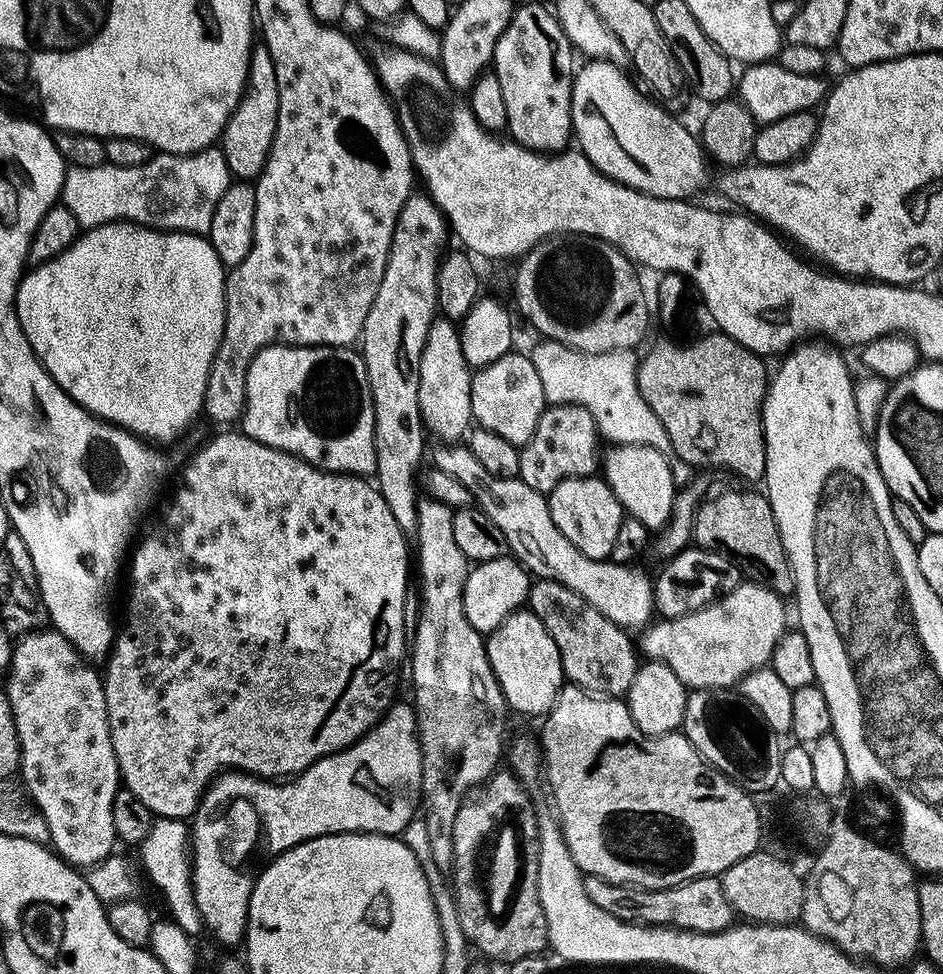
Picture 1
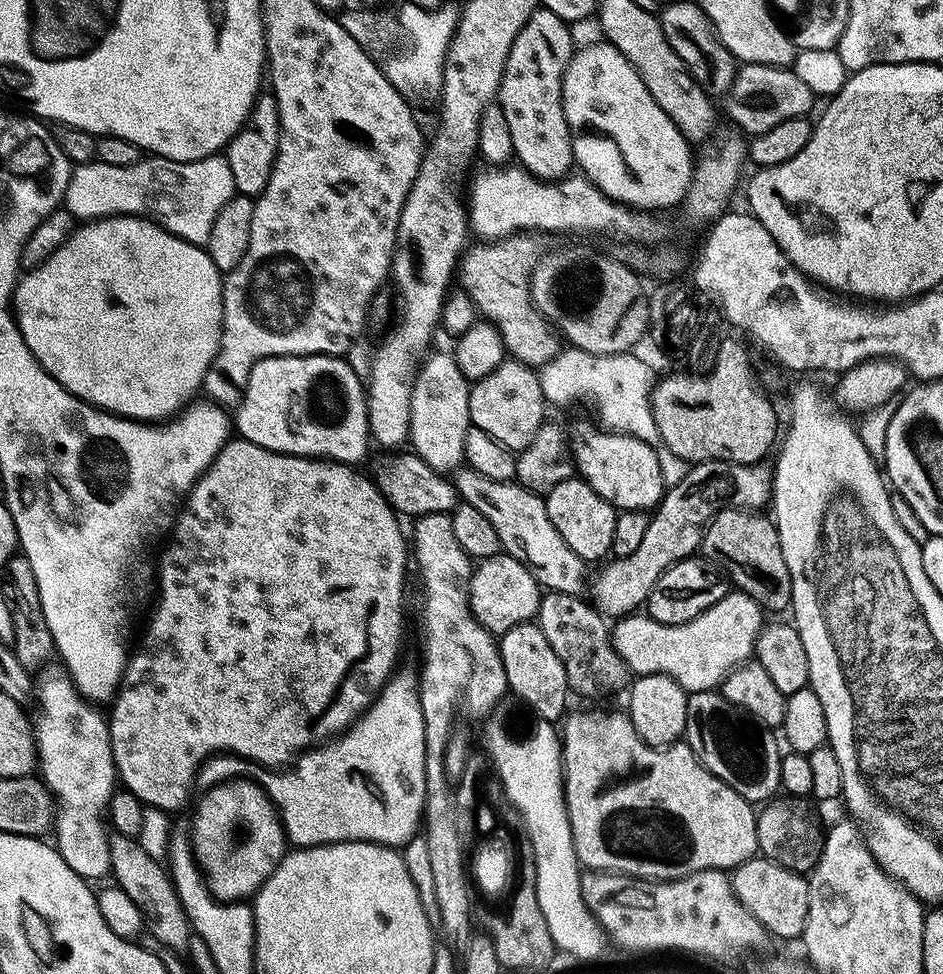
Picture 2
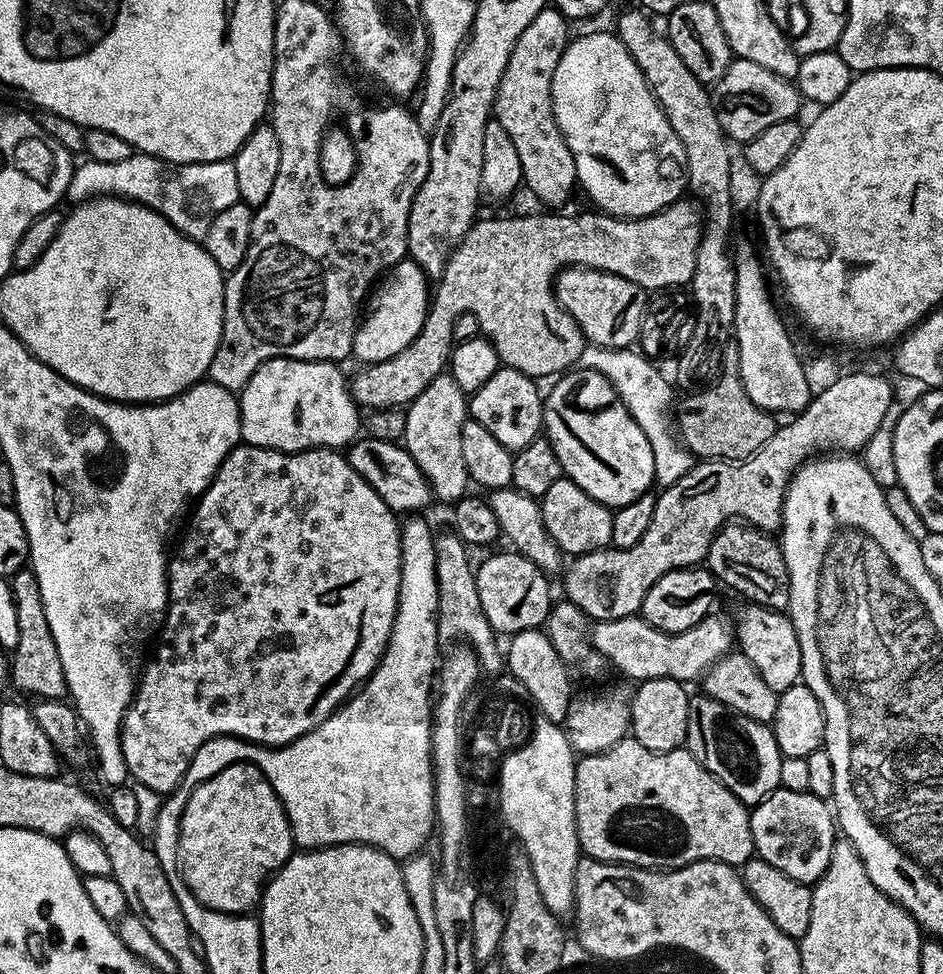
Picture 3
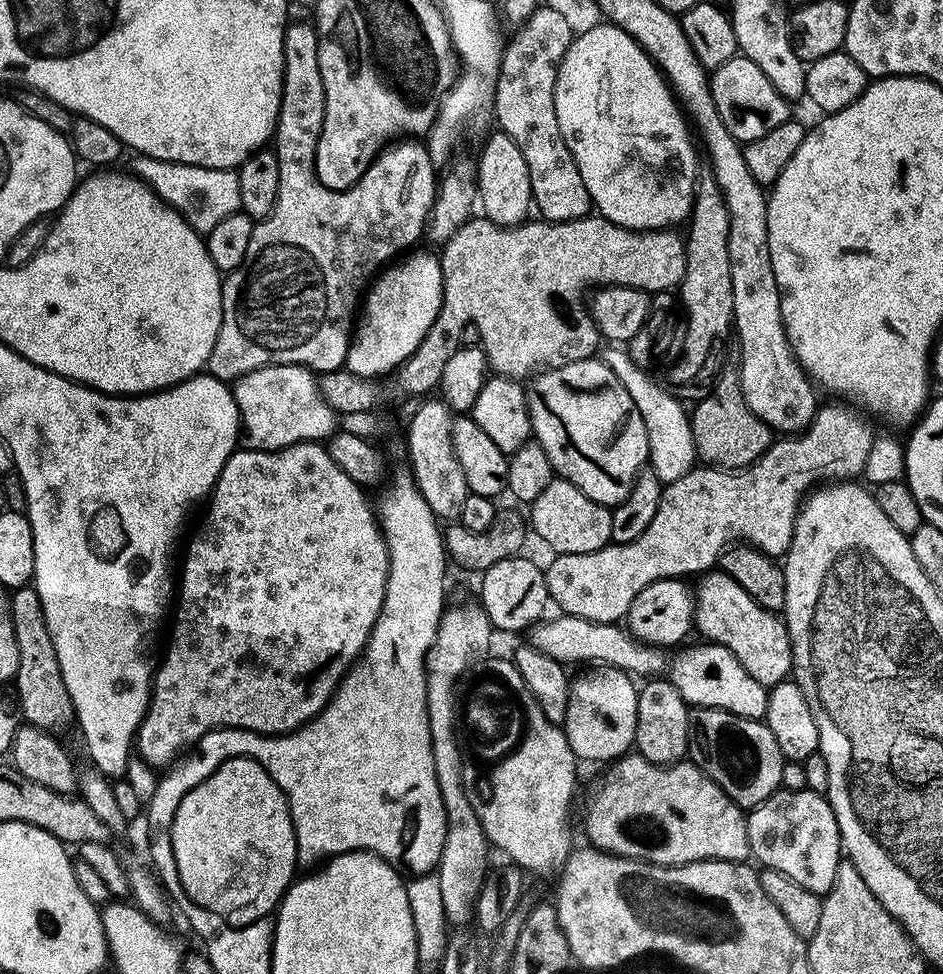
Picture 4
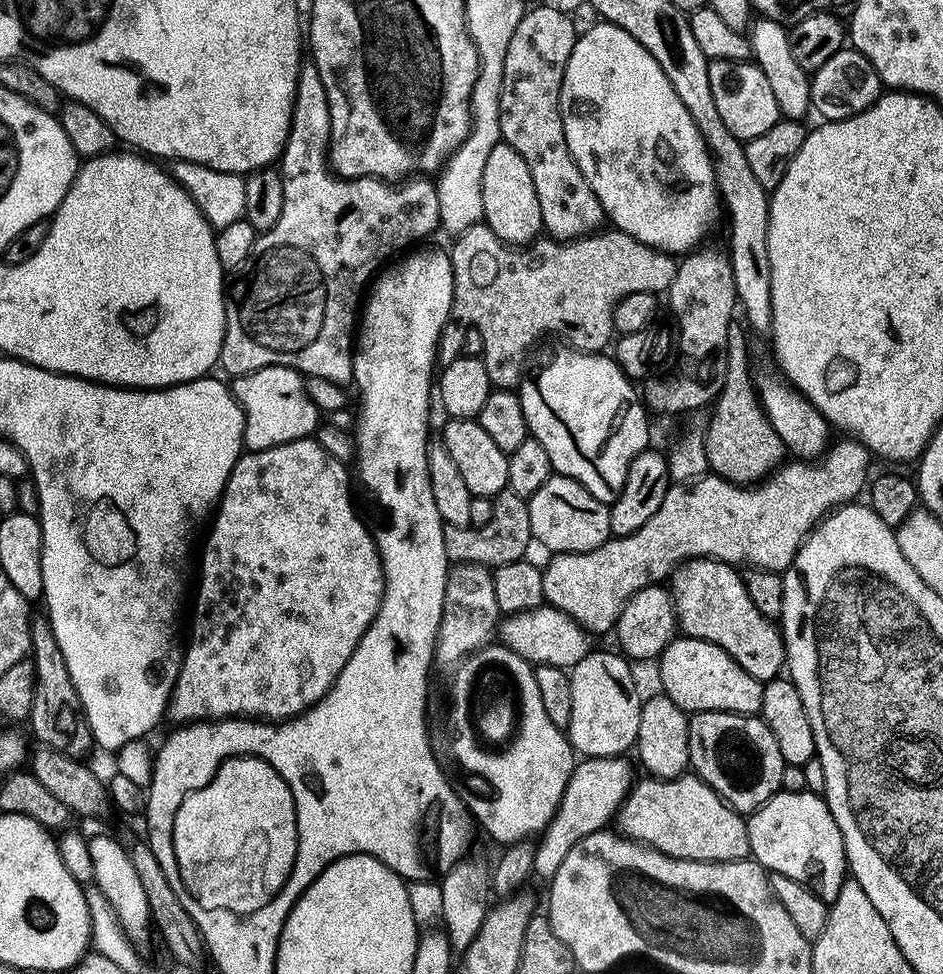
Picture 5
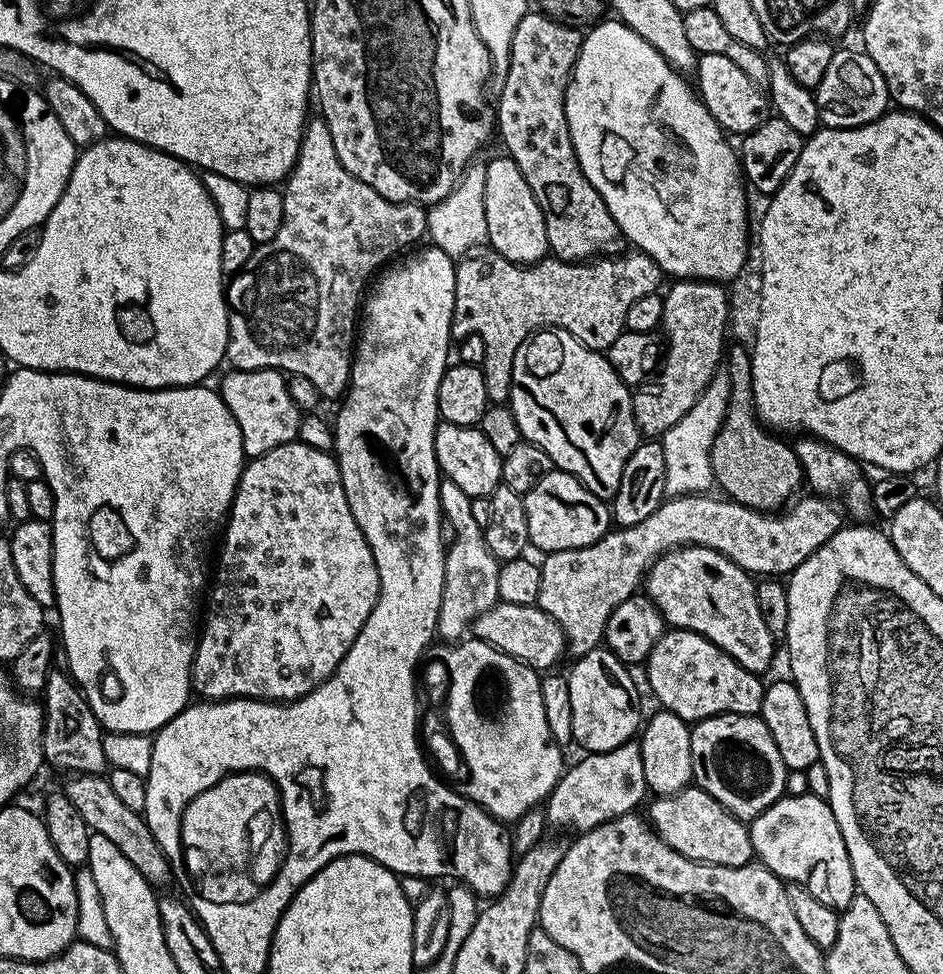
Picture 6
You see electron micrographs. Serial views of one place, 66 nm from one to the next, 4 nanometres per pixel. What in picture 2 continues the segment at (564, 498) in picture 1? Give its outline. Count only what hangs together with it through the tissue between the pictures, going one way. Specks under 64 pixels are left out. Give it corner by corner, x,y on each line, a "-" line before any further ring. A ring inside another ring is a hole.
583,478
558,482
554,490
547,492
544,505
550,514
550,522
554,522
554,530
566,538
566,546
570,546
570,550
574,550
574,554
581,556
585,562
603,561
611,553
617,509
597,494

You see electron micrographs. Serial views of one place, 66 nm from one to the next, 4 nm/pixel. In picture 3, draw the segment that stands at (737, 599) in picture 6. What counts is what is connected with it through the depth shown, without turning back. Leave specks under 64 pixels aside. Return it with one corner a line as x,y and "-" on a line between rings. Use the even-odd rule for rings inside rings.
751,602
743,606
745,608
741,610
736,624
734,620
734,640
739,651
754,662
754,670
762,674
762,682
766,682
770,690
778,694
790,690
790,686
801,679
802,670
802,646
791,619
784,612
771,612

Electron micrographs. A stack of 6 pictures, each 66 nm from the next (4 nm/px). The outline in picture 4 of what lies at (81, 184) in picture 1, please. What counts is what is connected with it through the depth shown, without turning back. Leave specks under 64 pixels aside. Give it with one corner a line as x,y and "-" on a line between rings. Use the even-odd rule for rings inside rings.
149,156
137,159
135,175
146,184
151,184
160,197
172,205
194,231
206,234
222,222
222,218
230,218
230,214
240,211
242,193
238,190
236,172
230,168
203,168
179,164
169,160
155,160

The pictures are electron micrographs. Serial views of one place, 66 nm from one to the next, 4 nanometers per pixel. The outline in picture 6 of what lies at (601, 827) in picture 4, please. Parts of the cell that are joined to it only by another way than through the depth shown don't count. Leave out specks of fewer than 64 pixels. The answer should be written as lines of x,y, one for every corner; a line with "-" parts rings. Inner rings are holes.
689,786
680,792
675,792
672,796
656,796
653,804
647,805
647,819
660,837
669,844
678,854
682,854
691,860
697,860
703,864
717,864
718,866
746,866
753,863
754,853
752,850
752,834
749,825
745,821
739,820
722,802
710,798
706,790

